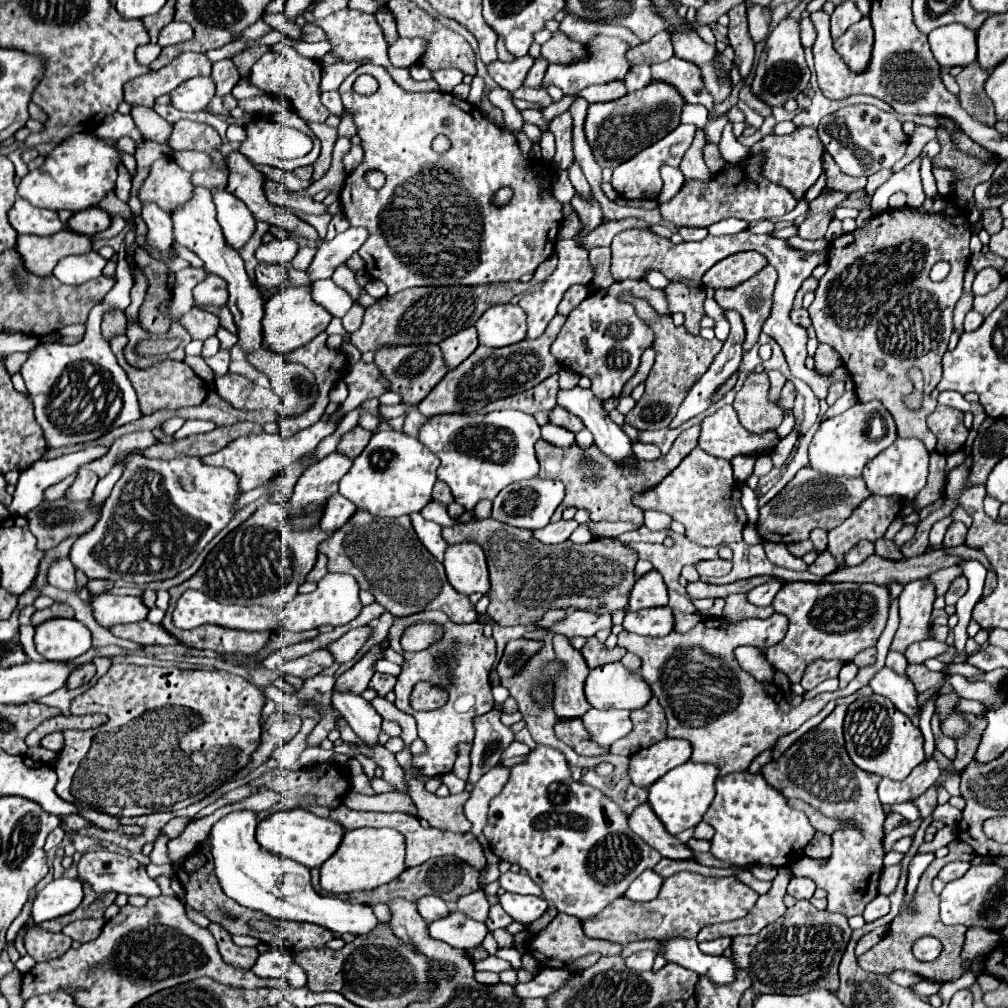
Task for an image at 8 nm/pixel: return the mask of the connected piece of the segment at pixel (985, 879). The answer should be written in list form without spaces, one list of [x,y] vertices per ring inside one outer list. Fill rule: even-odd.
[[[996,864],[972,866],[960,880],[952,880],[940,894],[940,918],[944,924],[964,924],[968,928],[980,924],[980,904],[988,888],[998,882],[1002,868]]]

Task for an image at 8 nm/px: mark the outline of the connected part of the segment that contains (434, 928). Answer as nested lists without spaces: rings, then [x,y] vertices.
[[[450,910],[446,918],[430,922],[430,936],[442,940],[454,948],[468,950],[482,944],[484,936],[488,934],[486,924],[470,920],[468,916],[460,914],[458,910]]]

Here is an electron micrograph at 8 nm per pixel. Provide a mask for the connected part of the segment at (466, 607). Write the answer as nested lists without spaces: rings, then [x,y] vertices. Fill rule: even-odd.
[[[356,510],[340,530],[320,544],[320,552],[332,560],[328,572],[354,576],[362,590],[372,592],[376,602],[398,618],[422,610],[442,610],[458,624],[476,620],[476,610],[468,596],[458,594],[448,584],[444,566],[422,546],[408,516],[384,520],[364,510]]]

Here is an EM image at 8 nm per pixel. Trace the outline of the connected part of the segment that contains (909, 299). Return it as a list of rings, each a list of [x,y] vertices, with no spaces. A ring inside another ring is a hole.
[[[936,194],[934,198],[926,198],[920,208],[902,206],[874,214],[864,228],[858,228],[850,234],[842,234],[840,238],[836,238],[836,248],[830,246],[828,272],[820,278],[818,288],[814,292],[816,298],[808,308],[818,340],[830,344],[840,354],[844,366],[848,368],[854,380],[854,392],[858,400],[880,400],[896,422],[898,438],[918,438],[926,444],[930,452],[934,452],[936,436],[928,430],[926,418],[938,406],[938,402],[930,398],[930,392],[936,388],[942,376],[940,362],[952,334],[952,310],[958,298],[962,296],[962,282],[970,258],[970,236],[972,224],[968,220],[968,212],[960,206],[954,194]],[[938,260],[950,262],[952,270],[942,282],[932,282],[928,272]],[[878,360],[884,362],[884,368],[876,368]],[[910,366],[920,368],[924,374],[924,396],[922,406],[918,410],[910,410],[904,404],[904,398],[914,392],[912,382],[906,378],[906,370]]]

